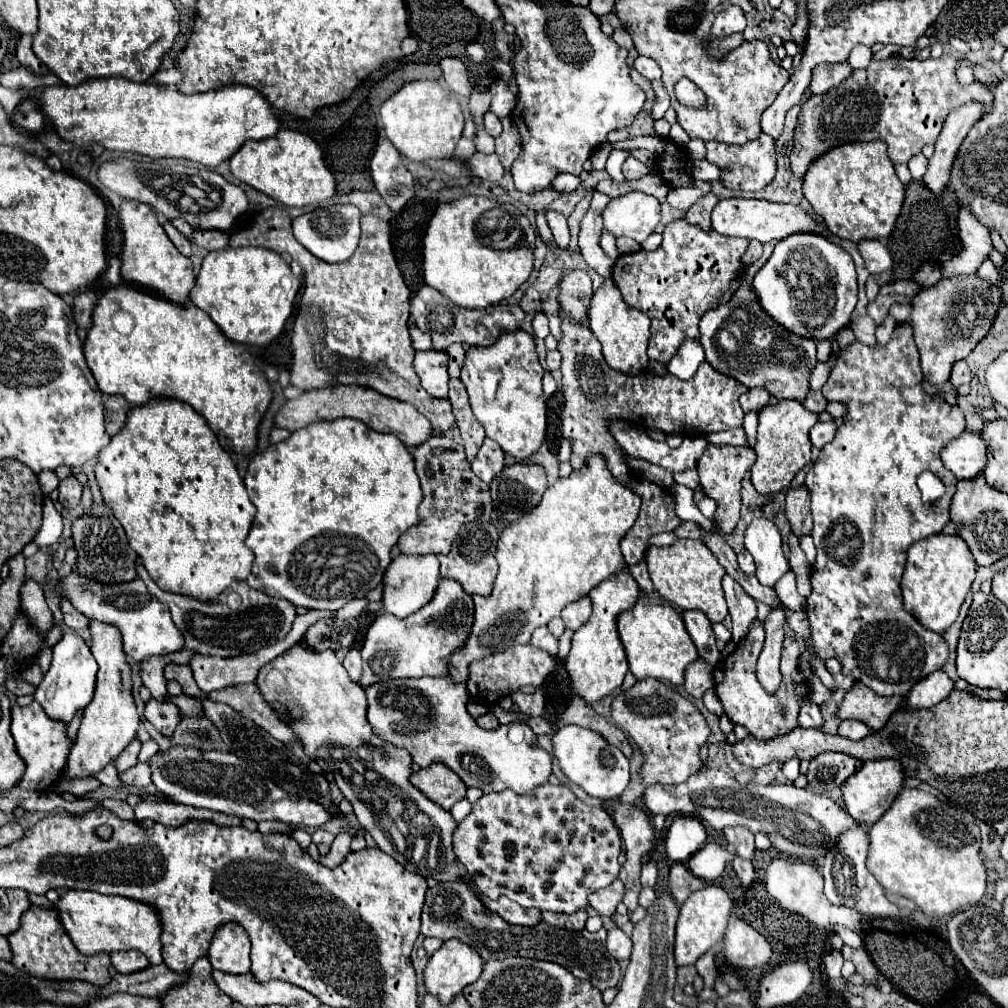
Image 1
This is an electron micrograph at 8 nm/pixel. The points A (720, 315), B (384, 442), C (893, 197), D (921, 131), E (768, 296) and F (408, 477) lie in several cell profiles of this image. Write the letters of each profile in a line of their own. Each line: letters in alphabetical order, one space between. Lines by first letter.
A
B F
C
D
E

